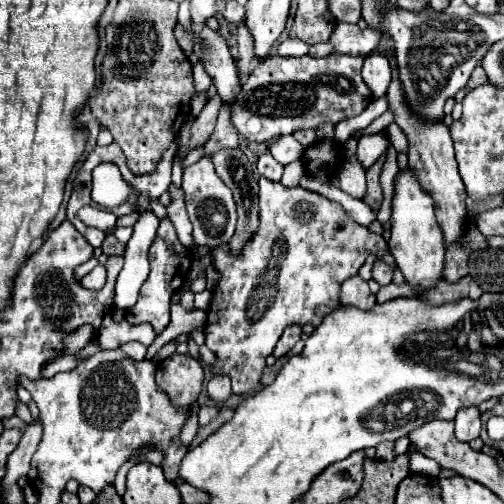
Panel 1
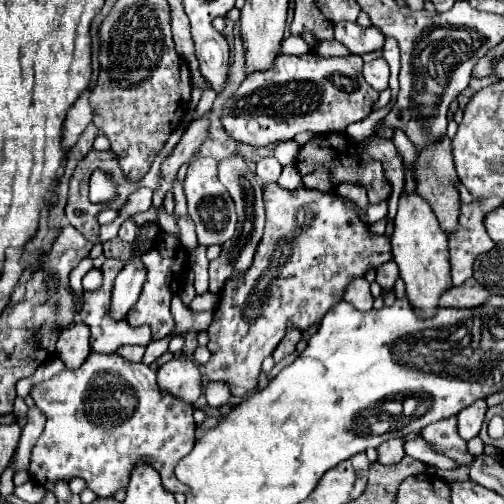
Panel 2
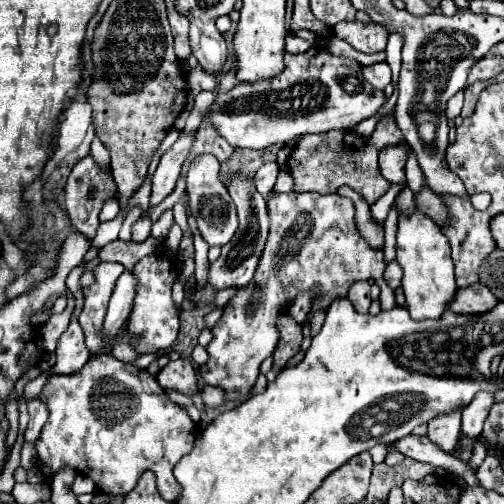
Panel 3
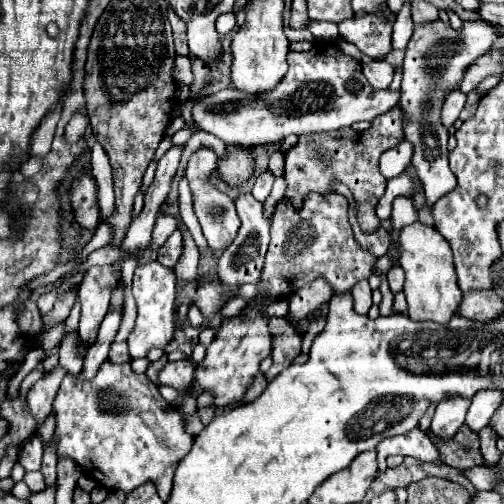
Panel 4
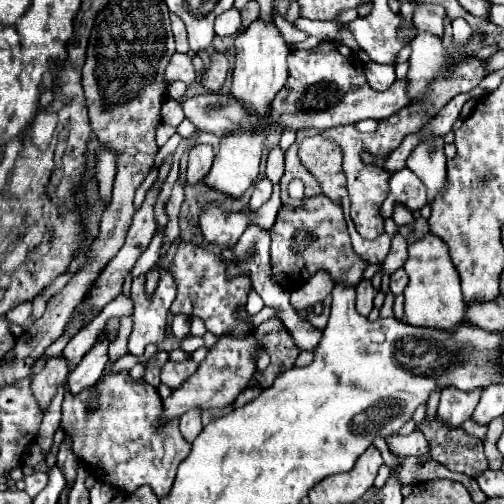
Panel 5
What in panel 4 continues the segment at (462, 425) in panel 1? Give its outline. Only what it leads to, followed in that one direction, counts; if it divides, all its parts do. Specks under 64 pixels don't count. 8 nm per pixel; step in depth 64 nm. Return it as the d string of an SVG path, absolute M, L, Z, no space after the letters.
M480 390L474 394L472 404L468 408L466 414L466 426L472 432L480 432L488 420L492 418L492 412L496 410L496 406L500 406L502 400L502 392L500 390Z

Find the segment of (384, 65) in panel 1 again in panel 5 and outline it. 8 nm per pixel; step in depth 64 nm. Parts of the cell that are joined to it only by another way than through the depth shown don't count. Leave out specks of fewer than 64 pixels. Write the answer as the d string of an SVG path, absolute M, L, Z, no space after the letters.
M368 62L366 68L364 68L364 72L366 72L366 78L368 78L368 84L370 84L374 90L378 90L378 92L388 90L388 88L394 84L394 80L396 80L396 76L394 76L394 66L390 66L390 64Z

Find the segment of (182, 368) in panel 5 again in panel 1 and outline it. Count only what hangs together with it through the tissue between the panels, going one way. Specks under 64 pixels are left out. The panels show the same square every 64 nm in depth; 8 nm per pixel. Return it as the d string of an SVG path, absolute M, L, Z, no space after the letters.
M172 354L158 362L156 382L170 396L172 406L192 406L204 382L202 362L188 354Z

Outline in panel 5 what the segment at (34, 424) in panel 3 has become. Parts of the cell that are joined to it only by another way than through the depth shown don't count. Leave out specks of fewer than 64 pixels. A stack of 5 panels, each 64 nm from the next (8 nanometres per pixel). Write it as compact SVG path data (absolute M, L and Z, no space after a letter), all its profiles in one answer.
M62 354L48 358L44 370L32 378L32 392L42 412L46 412L56 390L60 388L62 382L66 382L66 378L68 378L68 364Z

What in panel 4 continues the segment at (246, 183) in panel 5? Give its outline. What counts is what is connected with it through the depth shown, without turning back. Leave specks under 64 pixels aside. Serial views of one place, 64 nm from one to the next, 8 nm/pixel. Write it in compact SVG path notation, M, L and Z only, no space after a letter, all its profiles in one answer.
M228 148L226 156L218 162L218 172L220 176L230 184L230 186L240 186L244 180L250 178L254 170L254 160L248 150L244 148Z

